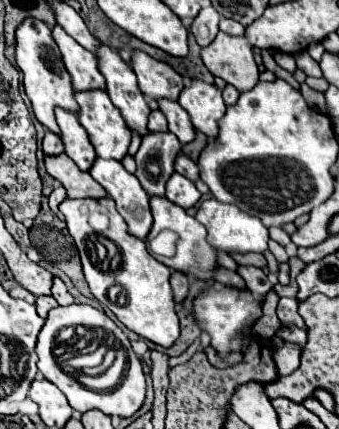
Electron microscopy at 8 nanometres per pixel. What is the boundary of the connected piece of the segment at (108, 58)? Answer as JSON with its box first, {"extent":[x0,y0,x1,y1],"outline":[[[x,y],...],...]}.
{"extent":[97,42,151,136],"outline":[[[99,42],[97,58],[99,58],[99,72],[107,80],[107,94],[111,102],[119,108],[127,126],[145,136],[147,116],[151,108],[147,106],[145,96],[137,86],[133,68],[127,62],[123,62],[123,58],[103,42]]]}

